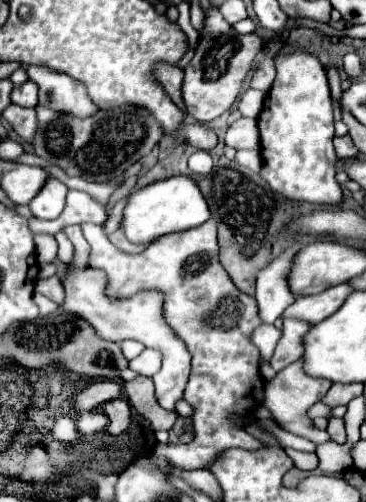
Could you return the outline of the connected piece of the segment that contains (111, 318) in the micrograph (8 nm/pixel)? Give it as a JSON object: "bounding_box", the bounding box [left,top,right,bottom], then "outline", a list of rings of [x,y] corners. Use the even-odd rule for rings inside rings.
{"bounding_box":[63,269,191,411],"outline":[[[69,269],[63,277],[63,285],[67,285],[67,301],[63,305],[65,313],[73,313],[83,317],[91,323],[91,327],[103,337],[111,341],[125,341],[135,339],[141,341],[145,347],[159,349],[163,353],[163,367],[157,375],[153,375],[155,383],[155,395],[157,403],[163,409],[175,411],[175,403],[183,399],[183,391],[189,379],[191,371],[191,353],[187,345],[181,341],[181,337],[169,327],[169,323],[163,317],[163,303],[165,293],[157,289],[145,289],[139,291],[133,297],[125,299],[113,299],[107,295],[107,275],[101,269]]]}

